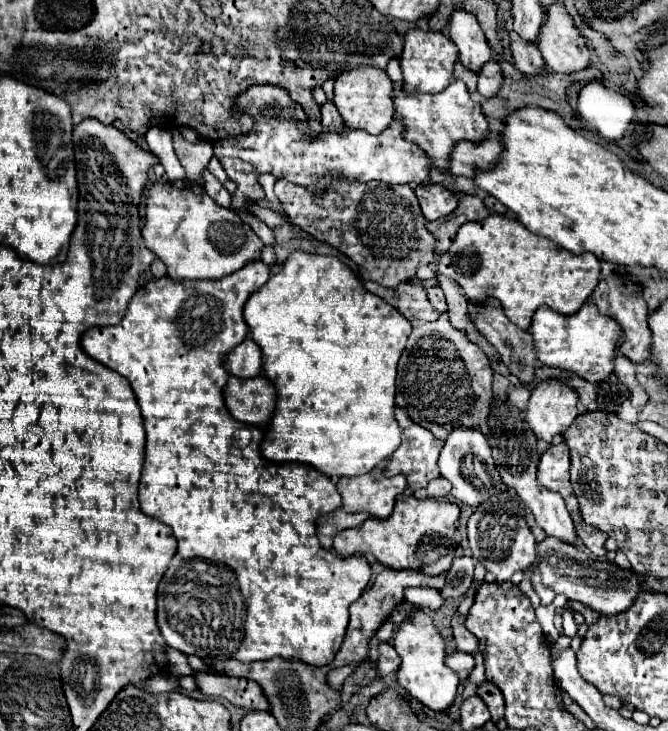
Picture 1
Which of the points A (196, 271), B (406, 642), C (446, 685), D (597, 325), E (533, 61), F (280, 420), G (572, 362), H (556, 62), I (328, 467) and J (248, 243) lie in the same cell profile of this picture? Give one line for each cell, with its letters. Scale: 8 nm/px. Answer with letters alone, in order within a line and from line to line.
A J
B C
D G
E
F I
H

